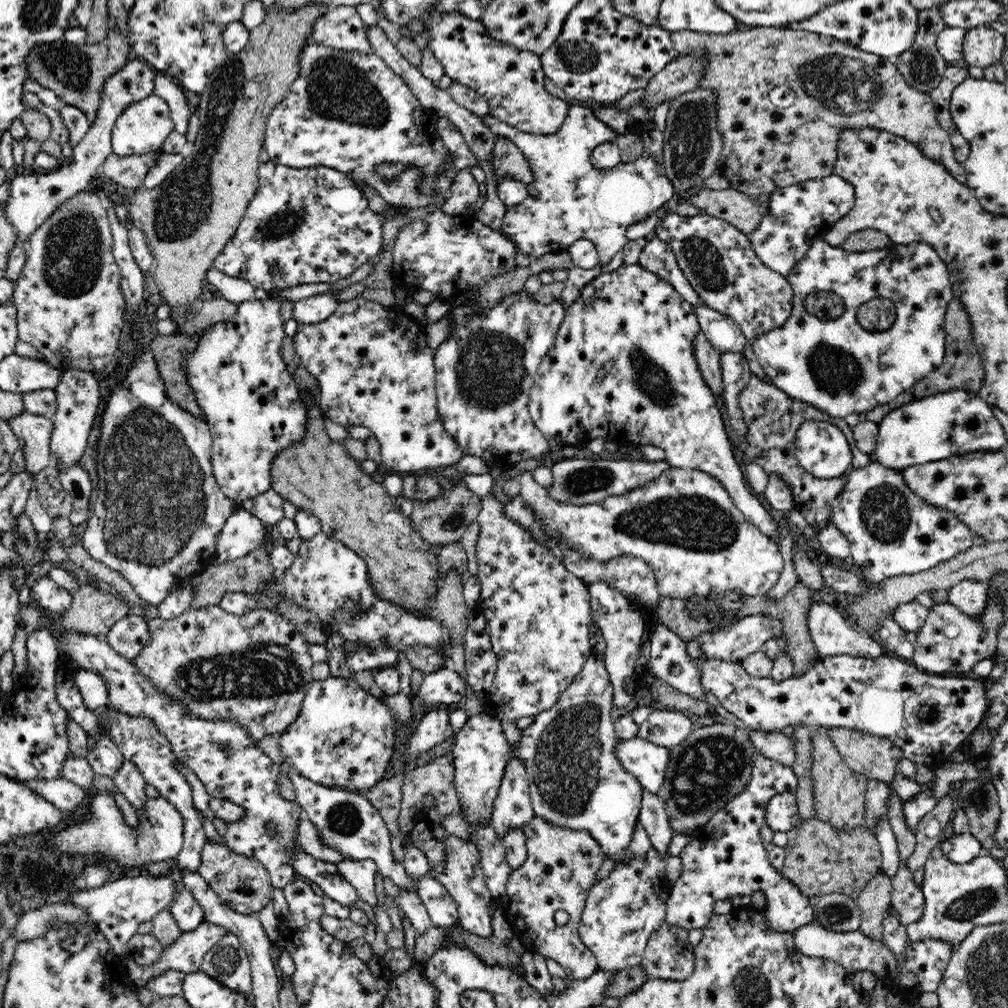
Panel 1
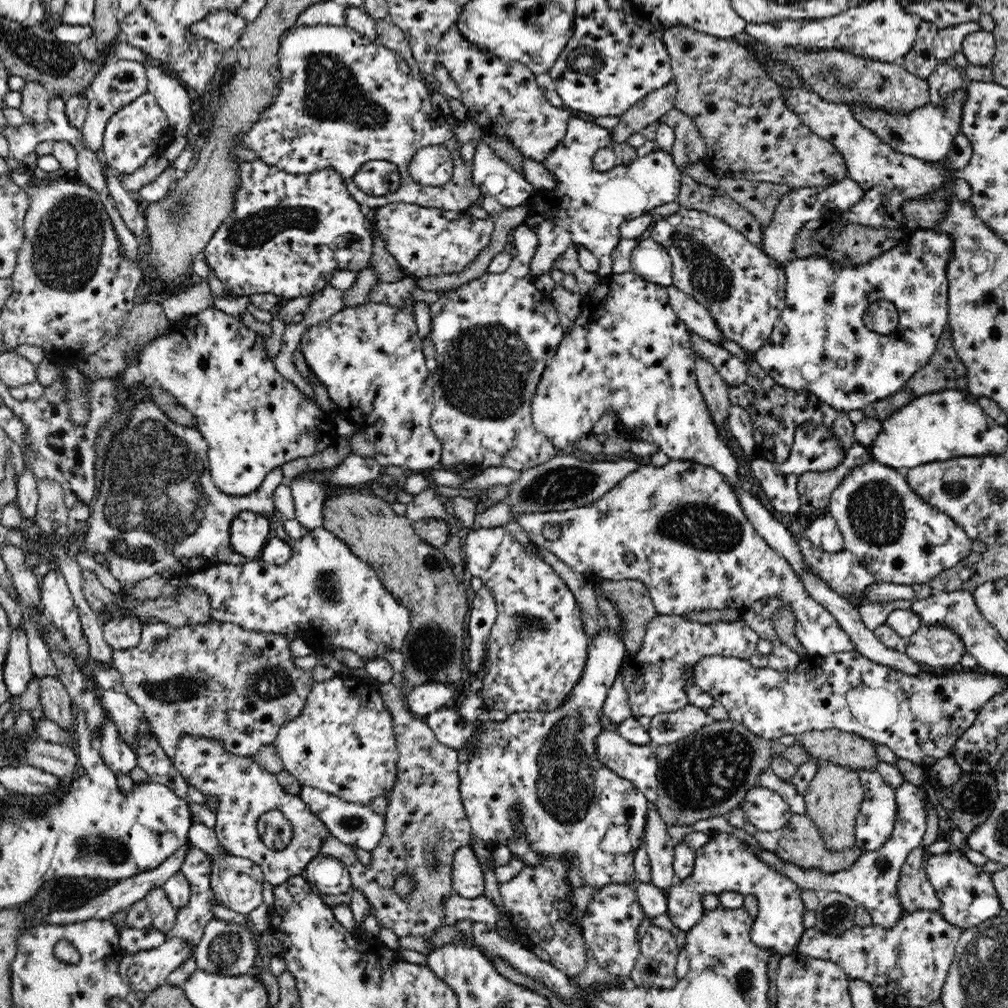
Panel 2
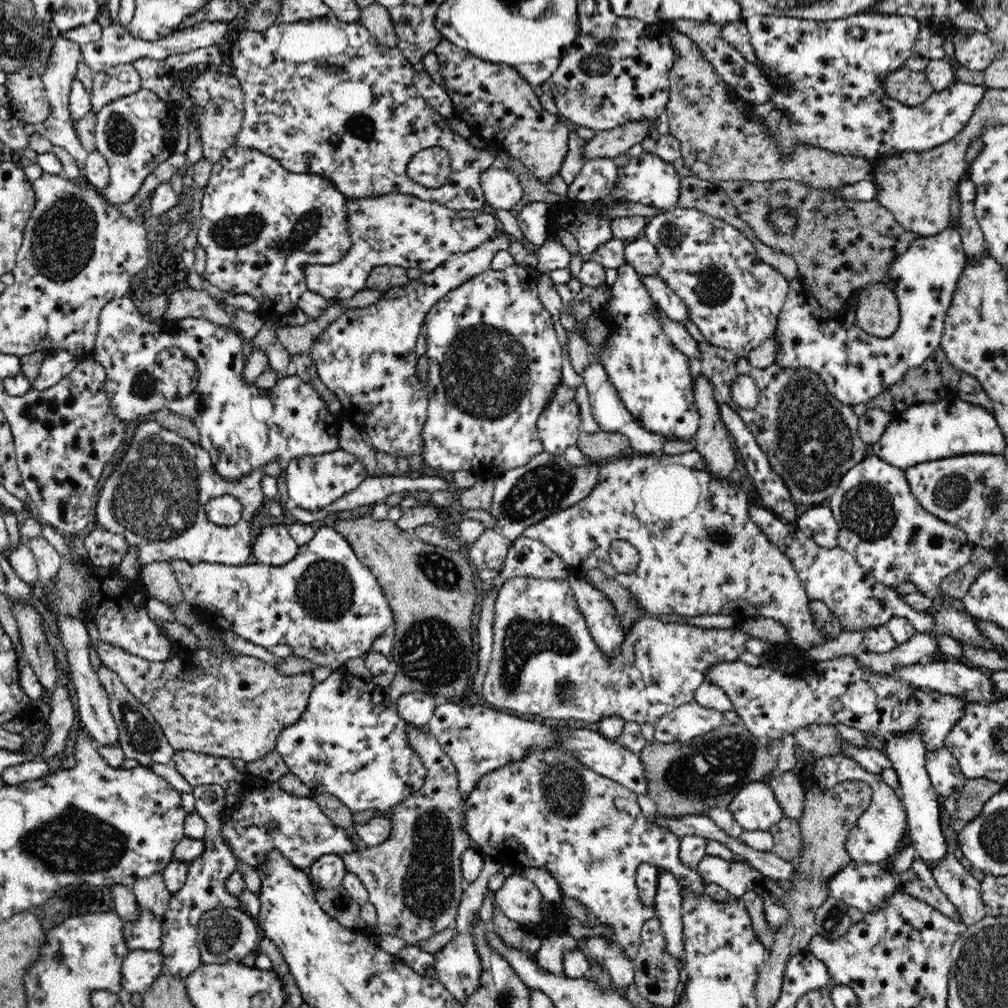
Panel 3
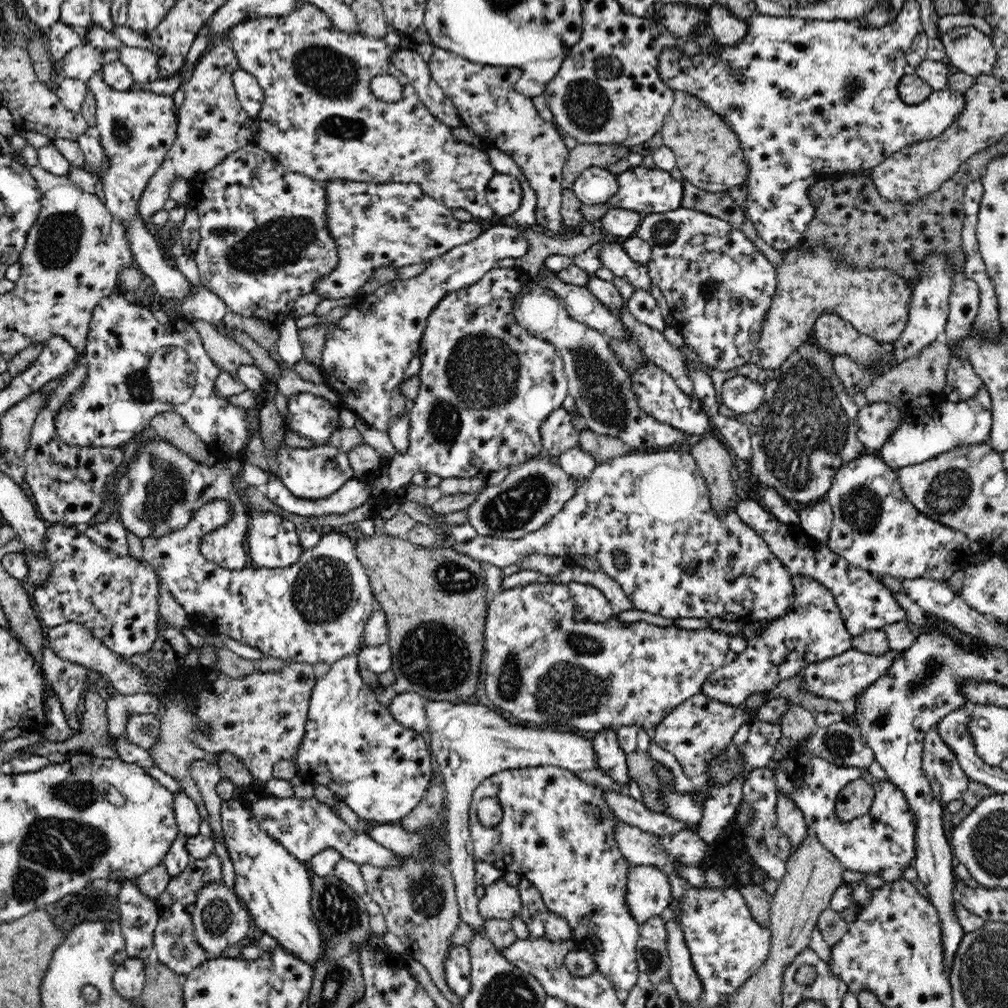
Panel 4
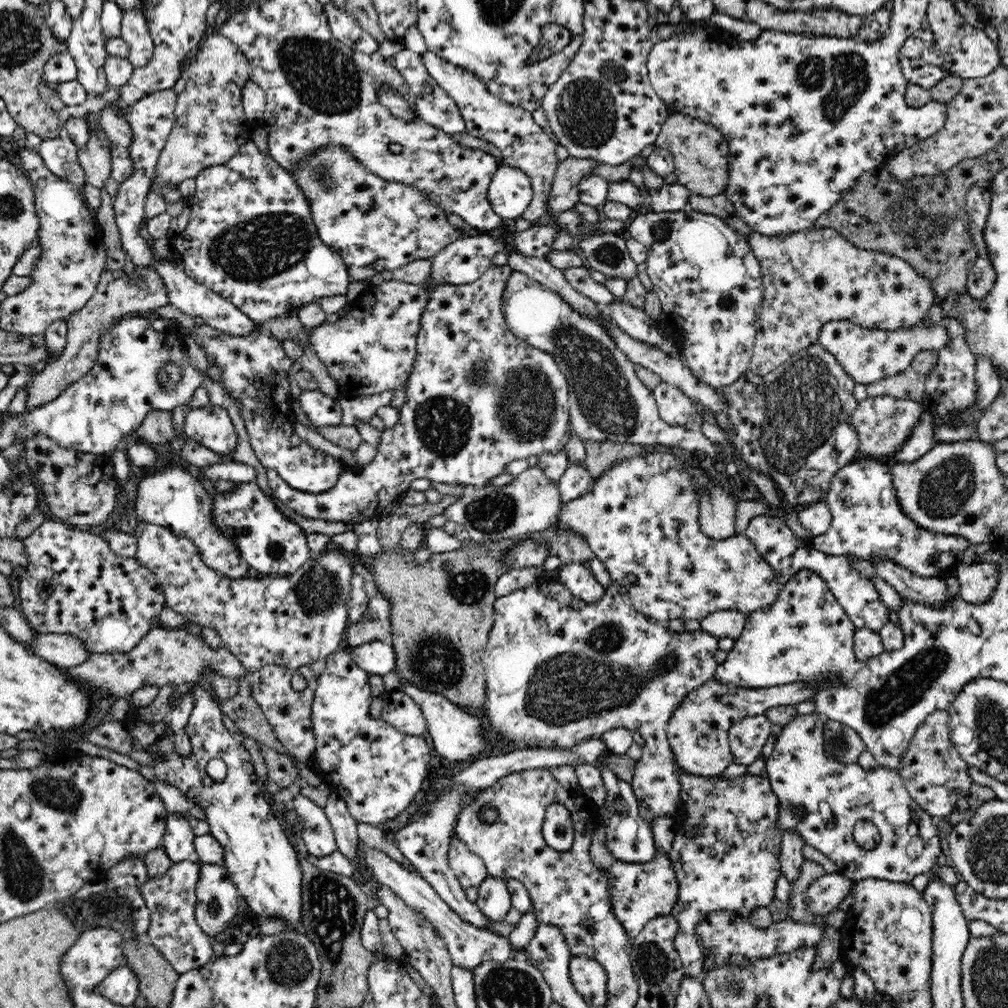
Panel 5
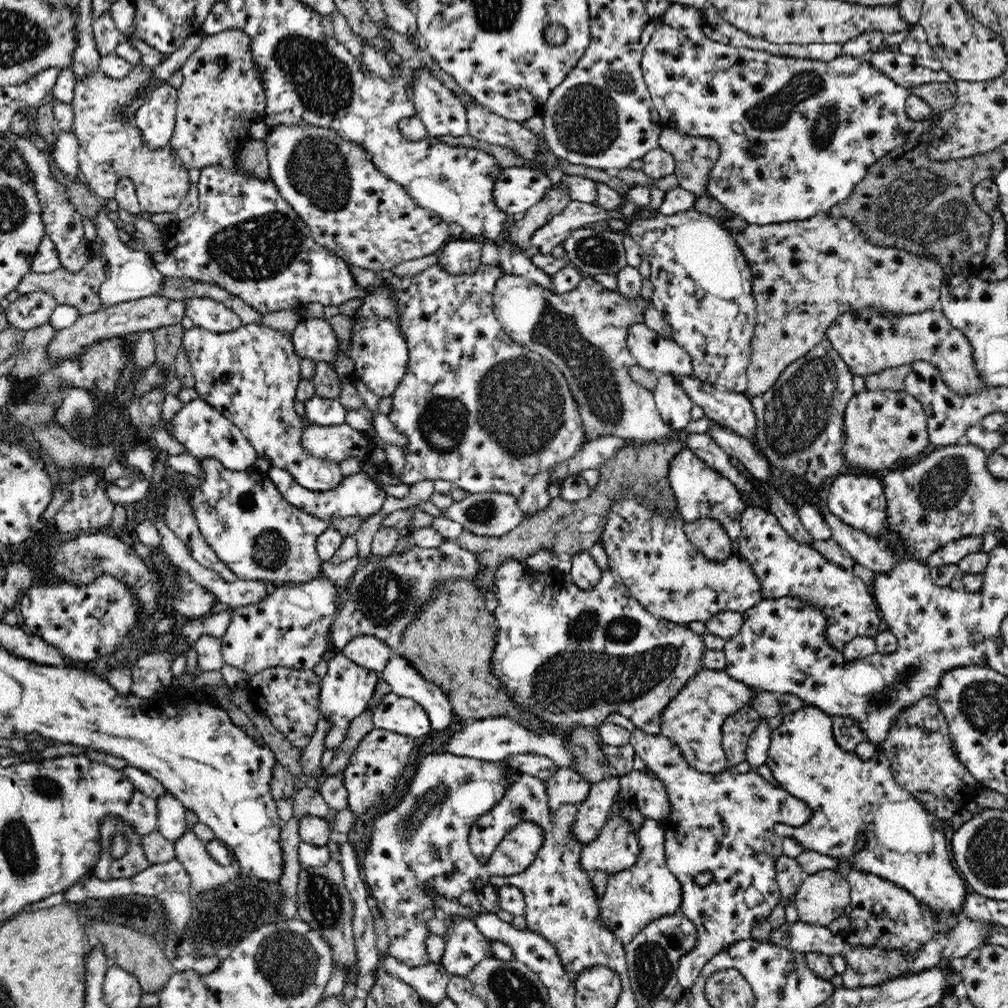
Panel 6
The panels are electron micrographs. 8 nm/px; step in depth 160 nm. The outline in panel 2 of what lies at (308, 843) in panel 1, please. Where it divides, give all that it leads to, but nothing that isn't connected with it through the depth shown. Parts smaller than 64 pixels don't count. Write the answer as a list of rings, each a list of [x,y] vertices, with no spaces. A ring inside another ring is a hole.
[[[381,683],[377,689],[390,711],[392,728],[395,732],[398,760],[396,766],[396,780],[390,805],[385,814],[385,831],[379,845],[372,850],[372,863],[370,866],[358,861],[354,849],[350,845],[340,842],[330,834],[324,838],[318,855],[332,855],[340,859],[349,870],[351,883],[354,889],[359,889],[369,898],[370,905],[375,908],[375,916],[379,924],[393,930],[399,937],[422,937],[428,932],[444,925],[444,913],[442,913],[442,898],[450,896],[452,890],[452,856],[456,849],[468,846],[472,840],[472,829],[466,811],[462,806],[462,798],[459,789],[460,777],[458,776],[457,749],[448,748],[440,744],[434,731],[417,716],[414,716],[408,708],[406,695],[401,694],[398,686],[393,683]],[[402,872],[411,872],[417,885],[407,899],[398,897],[394,891],[394,878]]]

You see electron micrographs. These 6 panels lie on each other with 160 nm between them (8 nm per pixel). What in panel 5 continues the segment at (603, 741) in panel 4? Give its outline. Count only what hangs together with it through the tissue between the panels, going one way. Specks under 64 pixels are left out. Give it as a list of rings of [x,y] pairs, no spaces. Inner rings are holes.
[[[605,746],[600,756],[598,756],[595,766],[600,769],[603,783],[608,791],[606,804],[602,806],[603,824],[606,831],[607,847],[618,861],[646,863],[660,855],[660,848],[657,848],[651,823],[642,818],[641,805],[632,789],[632,785],[621,778],[607,765],[607,758],[612,752]]]

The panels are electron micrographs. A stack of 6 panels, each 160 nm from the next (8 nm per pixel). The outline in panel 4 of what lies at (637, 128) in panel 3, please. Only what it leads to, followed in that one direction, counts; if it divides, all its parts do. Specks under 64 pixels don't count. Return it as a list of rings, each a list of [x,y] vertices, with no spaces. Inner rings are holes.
[[[618,142],[612,144],[580,144],[569,150],[562,174],[562,189],[572,189],[576,178],[591,166],[608,166],[626,159],[631,149]]]

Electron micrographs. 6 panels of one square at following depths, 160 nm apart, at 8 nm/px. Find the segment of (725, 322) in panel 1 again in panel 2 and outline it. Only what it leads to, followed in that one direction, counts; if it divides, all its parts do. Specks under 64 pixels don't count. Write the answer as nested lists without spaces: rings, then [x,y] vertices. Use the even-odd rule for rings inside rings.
[[[675,286],[667,287],[667,291],[674,313],[684,320],[684,324],[710,343],[723,346],[723,342],[728,338],[725,338],[725,334],[710,315],[710,310]]]

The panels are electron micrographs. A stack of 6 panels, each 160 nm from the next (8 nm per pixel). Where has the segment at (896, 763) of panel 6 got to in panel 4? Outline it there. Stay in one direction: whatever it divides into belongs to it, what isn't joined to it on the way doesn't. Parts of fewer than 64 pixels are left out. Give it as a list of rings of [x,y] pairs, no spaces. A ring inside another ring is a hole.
[[[936,726],[924,737],[922,770],[930,781],[934,797],[944,806],[953,800],[963,800],[971,781],[962,770],[957,756],[938,734]]]

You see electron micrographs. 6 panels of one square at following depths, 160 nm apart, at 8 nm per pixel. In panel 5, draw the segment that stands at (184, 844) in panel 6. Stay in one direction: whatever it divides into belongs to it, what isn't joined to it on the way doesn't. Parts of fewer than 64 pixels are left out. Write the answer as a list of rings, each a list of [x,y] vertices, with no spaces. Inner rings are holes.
[[[199,862],[200,878],[195,895],[194,916],[198,927],[210,940],[216,940],[239,915],[240,894],[226,867]]]

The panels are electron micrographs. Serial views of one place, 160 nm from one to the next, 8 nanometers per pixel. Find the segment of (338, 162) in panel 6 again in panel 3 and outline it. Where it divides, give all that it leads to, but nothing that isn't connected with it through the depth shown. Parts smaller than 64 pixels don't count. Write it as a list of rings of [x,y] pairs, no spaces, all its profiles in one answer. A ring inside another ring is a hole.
[[[383,194],[374,198],[347,197],[347,230],[353,243],[350,250],[333,265],[309,265],[305,270],[308,290],[332,298],[334,302],[352,298],[364,289],[370,272],[376,266],[388,264],[402,268],[420,268],[431,273],[452,255],[478,248],[500,230],[494,214],[483,213],[473,218],[462,218],[458,211],[438,203],[420,200],[412,195]]]

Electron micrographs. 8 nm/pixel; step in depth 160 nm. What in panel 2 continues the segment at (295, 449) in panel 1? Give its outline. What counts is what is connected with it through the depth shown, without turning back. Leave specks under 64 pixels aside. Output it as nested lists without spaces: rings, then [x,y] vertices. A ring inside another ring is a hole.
[[[344,486],[334,488],[326,496],[322,508],[323,528],[342,540],[350,551],[376,571],[378,579],[389,594],[410,611],[411,629],[400,652],[406,668],[402,672],[404,685],[401,694],[407,695],[412,687],[437,680],[448,684],[460,684],[462,678],[462,651],[464,651],[464,620],[468,614],[468,598],[464,590],[458,590],[461,577],[455,576],[446,553],[422,541],[409,519],[396,514],[393,504],[376,494],[372,486]]]

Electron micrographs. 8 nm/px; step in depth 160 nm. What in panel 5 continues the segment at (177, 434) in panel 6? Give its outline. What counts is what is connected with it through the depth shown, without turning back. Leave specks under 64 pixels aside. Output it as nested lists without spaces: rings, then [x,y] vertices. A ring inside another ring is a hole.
[[[225,406],[191,407],[184,417],[182,429],[188,439],[227,456],[237,445],[238,435]]]

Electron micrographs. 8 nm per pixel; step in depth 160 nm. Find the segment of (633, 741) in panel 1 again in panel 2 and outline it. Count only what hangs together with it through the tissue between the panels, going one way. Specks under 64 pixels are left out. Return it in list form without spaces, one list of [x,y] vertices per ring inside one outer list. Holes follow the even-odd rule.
[[[602,731],[596,739],[597,757],[612,772],[632,782],[648,801],[658,797],[658,759],[652,744],[638,746],[616,731]]]

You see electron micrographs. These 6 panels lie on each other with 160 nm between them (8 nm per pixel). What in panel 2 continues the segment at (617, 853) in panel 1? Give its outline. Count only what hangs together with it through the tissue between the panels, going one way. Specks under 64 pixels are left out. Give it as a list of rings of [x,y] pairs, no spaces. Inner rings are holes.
[[[601,616],[599,618],[603,628],[597,638],[589,641],[584,672],[568,698],[556,710],[514,713],[503,722],[472,721],[472,742],[457,749],[462,806],[470,821],[473,836],[492,844],[492,848],[501,847],[510,838],[516,838],[516,831],[510,823],[510,806],[517,805],[523,816],[530,848],[541,856],[569,856],[573,860],[573,869],[569,872],[571,886],[575,889],[586,884],[595,891],[606,884],[628,884],[637,880],[633,854],[644,843],[644,820],[649,802],[632,782],[612,772],[597,757],[596,739],[604,731],[598,714],[602,712],[608,691],[628,656],[620,637],[605,627]],[[612,826],[626,826],[631,842],[629,852],[610,854],[600,848],[608,828]]]

